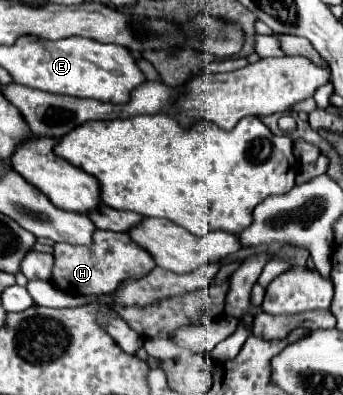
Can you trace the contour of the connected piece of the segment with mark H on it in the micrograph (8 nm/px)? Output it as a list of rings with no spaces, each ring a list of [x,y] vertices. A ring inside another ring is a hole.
[[[95,230],[91,246],[55,244],[53,250],[55,264],[51,272],[51,284],[57,290],[75,296],[103,296],[115,292],[125,280],[137,280],[155,268],[155,260],[151,260],[151,256],[141,246],[135,246],[127,234],[105,230]]]

